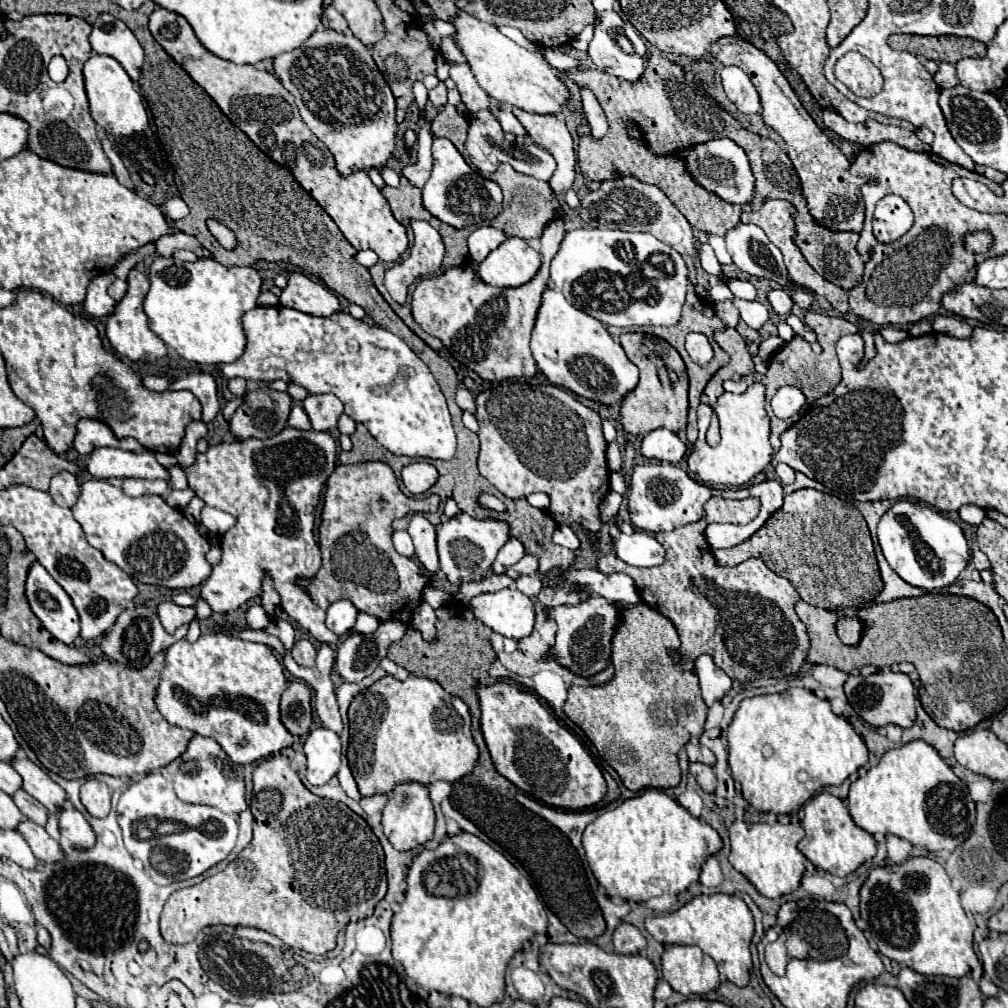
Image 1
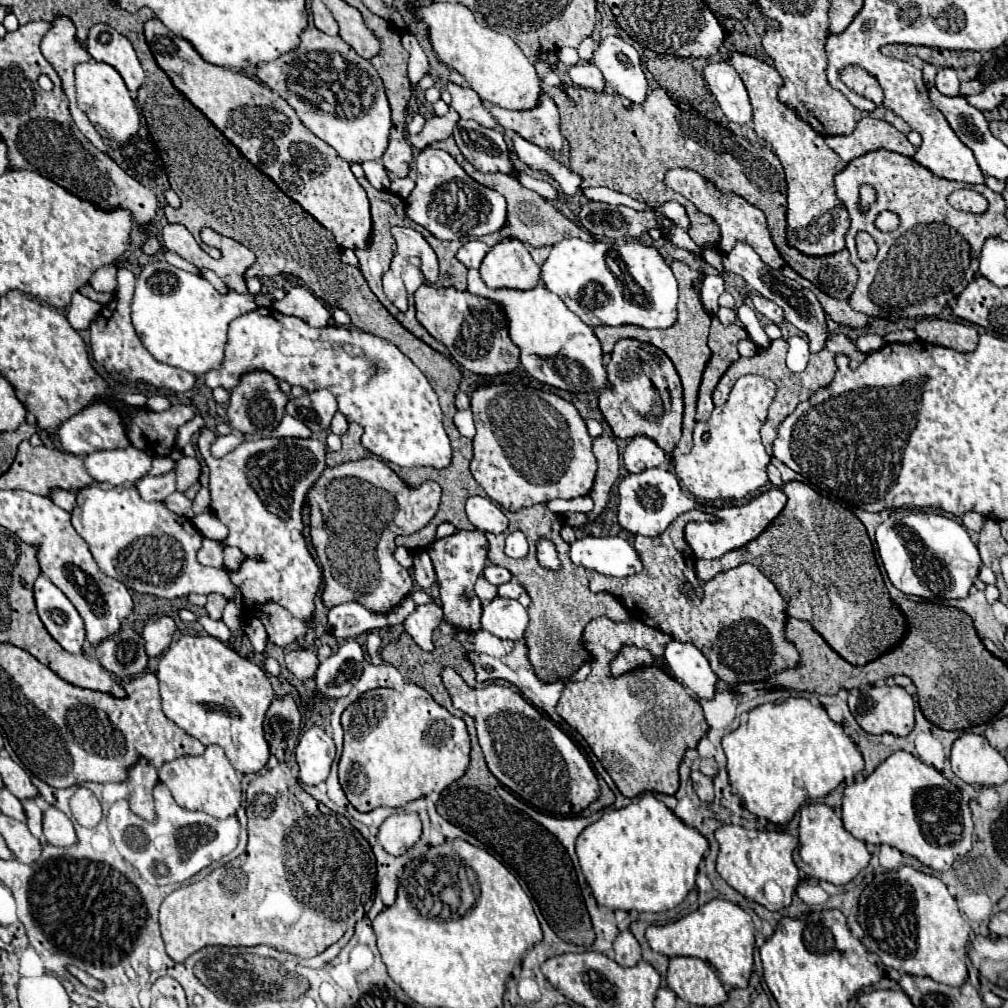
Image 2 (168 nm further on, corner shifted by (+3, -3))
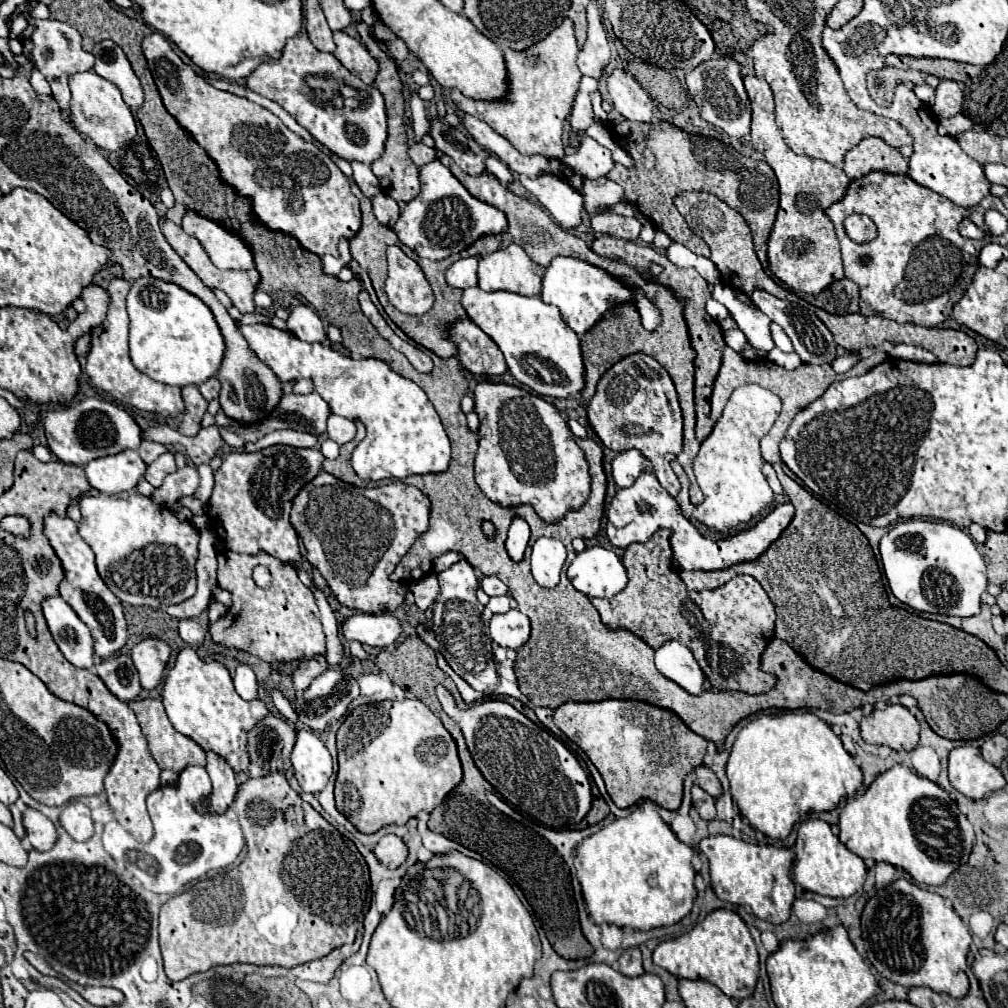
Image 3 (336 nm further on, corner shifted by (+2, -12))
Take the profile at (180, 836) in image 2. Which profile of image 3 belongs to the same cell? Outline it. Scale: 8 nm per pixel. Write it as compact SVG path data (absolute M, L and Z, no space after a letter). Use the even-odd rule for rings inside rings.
M187 767L179 775L175 789L169 785L155 789L147 797L147 809L155 827L155 835L149 843L139 843L117 821L107 823L103 831L103 847L115 860L117 869L125 871L153 893L175 895L203 873L231 865L245 845L237 813L227 809L223 815L199 815L189 801L199 799L209 791L211 781L205 767Z

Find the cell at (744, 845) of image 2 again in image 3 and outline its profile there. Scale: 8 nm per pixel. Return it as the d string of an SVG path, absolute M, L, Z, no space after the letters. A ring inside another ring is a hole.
M729 835L705 837L699 849L709 859L711 887L721 901L729 901L745 907L755 917L769 923L783 923L789 919L791 905L795 901L795 883L791 879L791 867L795 851L789 847L773 847L767 843L745 843Z

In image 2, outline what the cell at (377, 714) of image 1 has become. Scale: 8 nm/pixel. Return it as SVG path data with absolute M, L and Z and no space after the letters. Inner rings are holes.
M408 682L402 692L376 688L364 692L342 714L344 752L338 764L340 786L358 812L378 806L400 808L416 798L442 792L470 764L470 738L462 718L452 716L432 696Z

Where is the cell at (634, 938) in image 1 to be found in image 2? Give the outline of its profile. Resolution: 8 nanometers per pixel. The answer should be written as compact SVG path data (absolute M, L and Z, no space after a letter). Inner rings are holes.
M630 930L618 934L618 938L614 940L614 960L620 966L636 966L642 960L640 944Z

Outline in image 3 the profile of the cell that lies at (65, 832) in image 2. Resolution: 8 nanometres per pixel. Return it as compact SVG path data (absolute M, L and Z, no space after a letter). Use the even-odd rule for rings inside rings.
M27 809L23 813L23 825L27 829L27 839L33 843L37 851L49 851L55 845L57 829L49 817L35 809Z

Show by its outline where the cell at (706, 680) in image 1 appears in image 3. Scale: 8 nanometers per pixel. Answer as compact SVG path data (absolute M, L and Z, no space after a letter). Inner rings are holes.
M667 641L655 651L655 665L661 675L675 681L687 693L691 695L703 693L705 675L687 645L679 641Z

